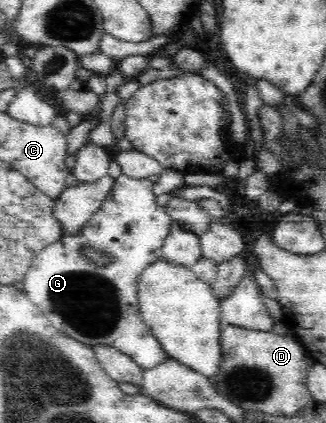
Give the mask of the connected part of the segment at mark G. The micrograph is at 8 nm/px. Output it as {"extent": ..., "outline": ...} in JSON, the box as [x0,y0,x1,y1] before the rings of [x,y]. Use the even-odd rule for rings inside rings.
{"extent":[23,174,202,369],"outline":[[[121,174],[115,179],[114,188],[111,190],[113,196],[103,201],[83,231],[78,236],[61,237],[57,242],[43,248],[23,278],[23,291],[30,302],[39,306],[39,310],[49,318],[51,326],[69,338],[93,348],[99,345],[112,346],[119,352],[130,355],[144,369],[165,362],[168,356],[140,313],[137,284],[141,272],[161,258],[171,264],[189,267],[202,258],[200,236],[183,229],[181,223],[170,218],[166,207],[156,202],[157,196],[153,193],[153,186],[148,178],[135,179]],[[87,248],[107,253],[113,260],[98,265],[93,259],[83,255]]]}

